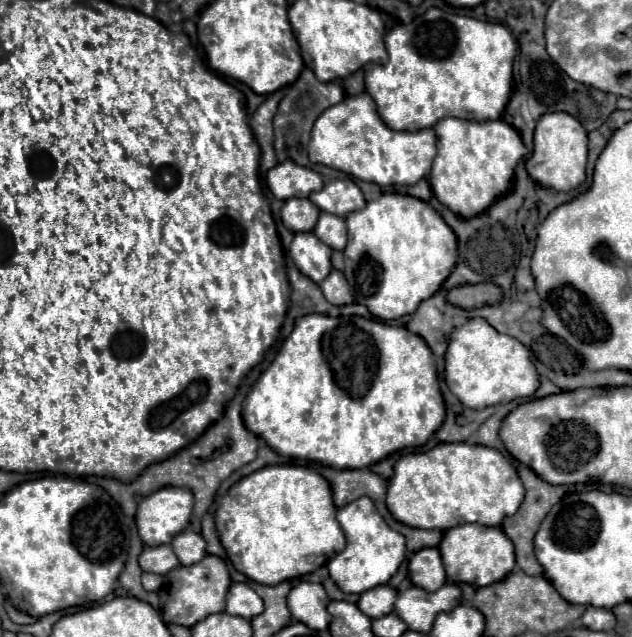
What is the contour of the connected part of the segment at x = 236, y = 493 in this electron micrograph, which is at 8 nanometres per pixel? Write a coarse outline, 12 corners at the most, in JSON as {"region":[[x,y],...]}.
{"region":[[269,465],[215,525],[239,573],[277,585],[345,549],[331,485]]}

